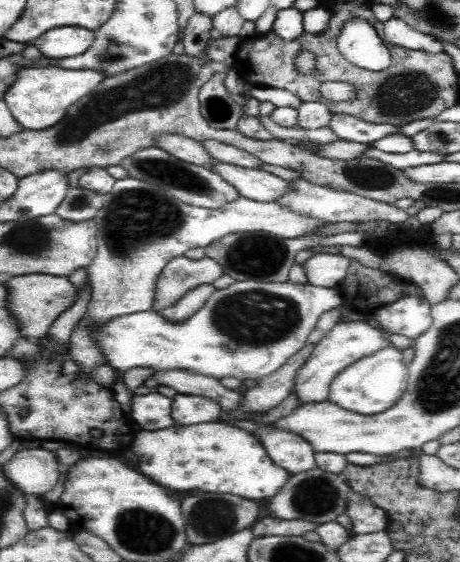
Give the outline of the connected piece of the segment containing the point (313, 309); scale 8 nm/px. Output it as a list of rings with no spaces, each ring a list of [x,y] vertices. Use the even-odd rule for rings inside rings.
[[[237,281],[225,289],[216,289],[215,293],[208,297],[208,302],[186,321],[171,322],[163,318],[161,313],[148,310],[111,321],[109,325],[95,330],[93,338],[101,354],[117,372],[113,385],[113,398],[119,403],[123,415],[129,418],[135,394],[125,385],[126,371],[135,368],[153,368],[155,375],[169,370],[185,370],[217,380],[222,377],[234,377],[241,381],[263,380],[303,349],[323,313],[343,307],[344,303],[345,299],[339,289],[321,288],[310,284],[297,285],[291,282]]]

